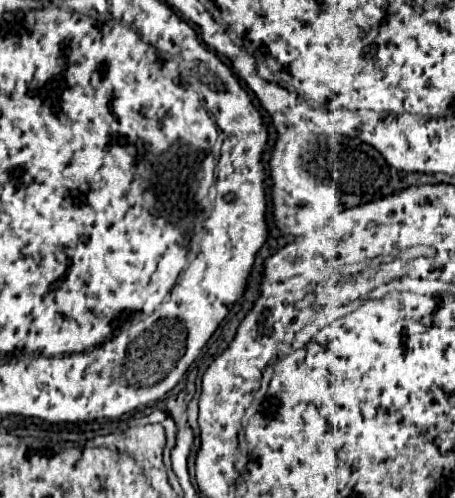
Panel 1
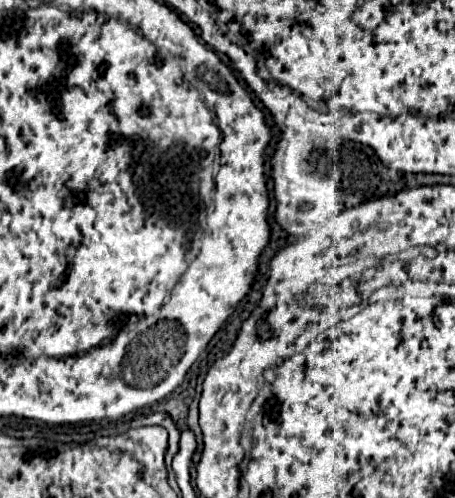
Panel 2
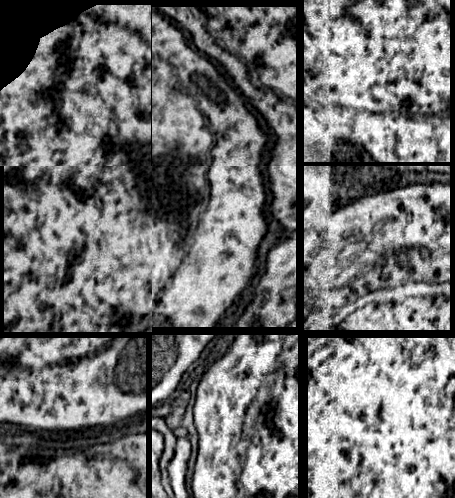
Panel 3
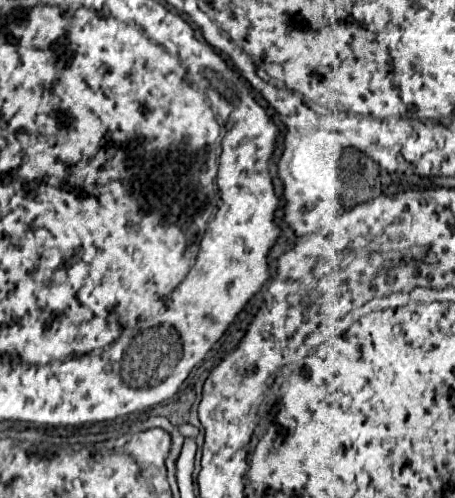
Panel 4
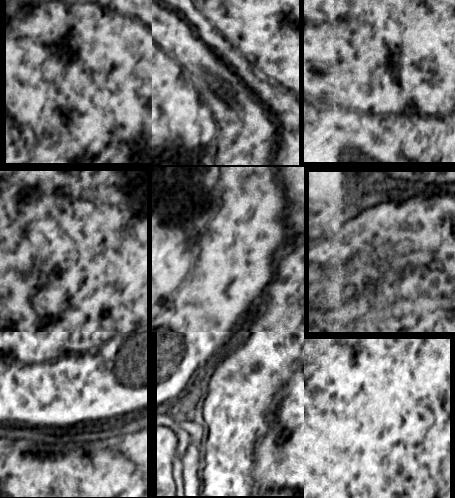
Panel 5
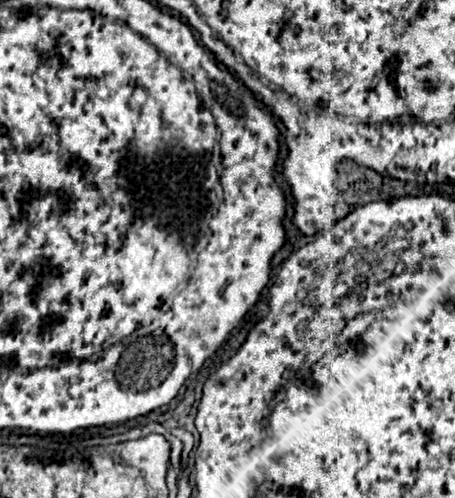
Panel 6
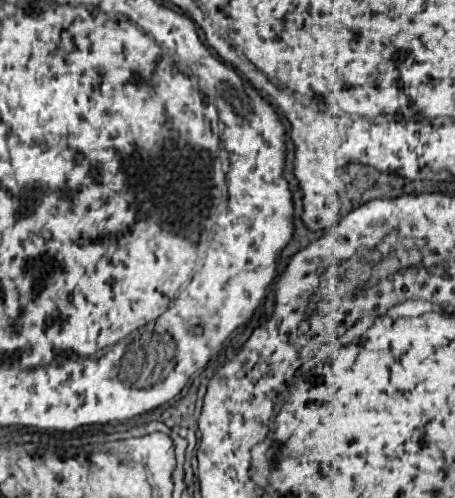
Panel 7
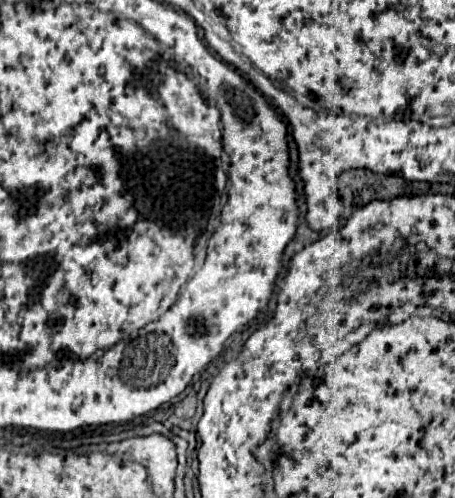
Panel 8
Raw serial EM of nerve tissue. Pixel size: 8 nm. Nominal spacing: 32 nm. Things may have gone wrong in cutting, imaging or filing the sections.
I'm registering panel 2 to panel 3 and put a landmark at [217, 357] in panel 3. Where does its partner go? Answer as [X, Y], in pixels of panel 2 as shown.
[223, 354]

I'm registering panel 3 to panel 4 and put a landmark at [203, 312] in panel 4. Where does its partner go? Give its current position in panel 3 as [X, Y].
[196, 307]

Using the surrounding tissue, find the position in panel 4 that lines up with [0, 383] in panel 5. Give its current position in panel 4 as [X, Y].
[5, 385]

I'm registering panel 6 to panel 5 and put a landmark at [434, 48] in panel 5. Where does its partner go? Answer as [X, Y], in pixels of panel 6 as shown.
[431, 56]

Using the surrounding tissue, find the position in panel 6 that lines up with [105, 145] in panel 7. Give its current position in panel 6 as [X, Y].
[102, 149]

